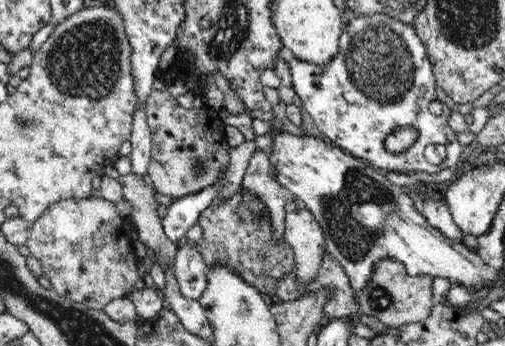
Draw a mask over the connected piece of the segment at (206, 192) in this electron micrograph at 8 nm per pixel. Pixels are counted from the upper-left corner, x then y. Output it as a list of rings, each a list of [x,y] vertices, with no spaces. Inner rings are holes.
[[[224,172],[221,174],[221,179],[210,187],[173,200],[166,210],[166,215],[161,219],[163,231],[169,240],[177,243],[186,236],[187,230],[198,222],[201,212],[213,202],[215,194],[223,188],[223,177]]]

